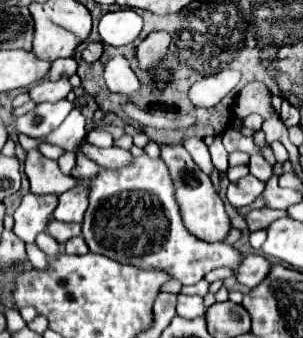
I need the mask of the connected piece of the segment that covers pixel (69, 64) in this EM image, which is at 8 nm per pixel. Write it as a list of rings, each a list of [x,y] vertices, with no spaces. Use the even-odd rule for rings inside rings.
[[[59,58],[59,60],[51,62],[51,68],[49,68],[47,78],[49,78],[49,80],[69,78],[71,74],[75,74],[75,70],[77,70],[77,62],[75,62],[75,58]]]

